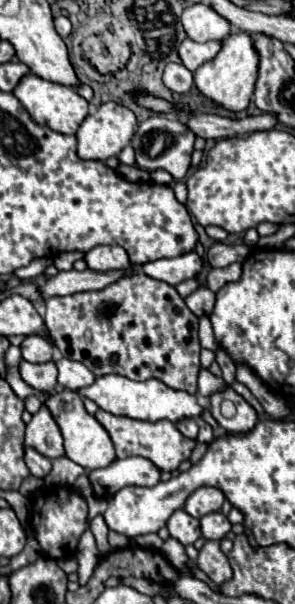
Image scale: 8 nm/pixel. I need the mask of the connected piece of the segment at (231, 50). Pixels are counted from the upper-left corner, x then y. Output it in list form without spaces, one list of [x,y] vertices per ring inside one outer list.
[[[246,31],[230,33],[222,41],[222,49],[218,51],[216,59],[210,59],[208,63],[200,65],[194,71],[194,83],[206,97],[220,103],[222,107],[226,107],[230,111],[244,111],[254,95],[254,85],[256,85],[256,77],[258,77],[258,63],[260,63],[260,57],[258,57],[258,51],[254,49],[252,35]]]

